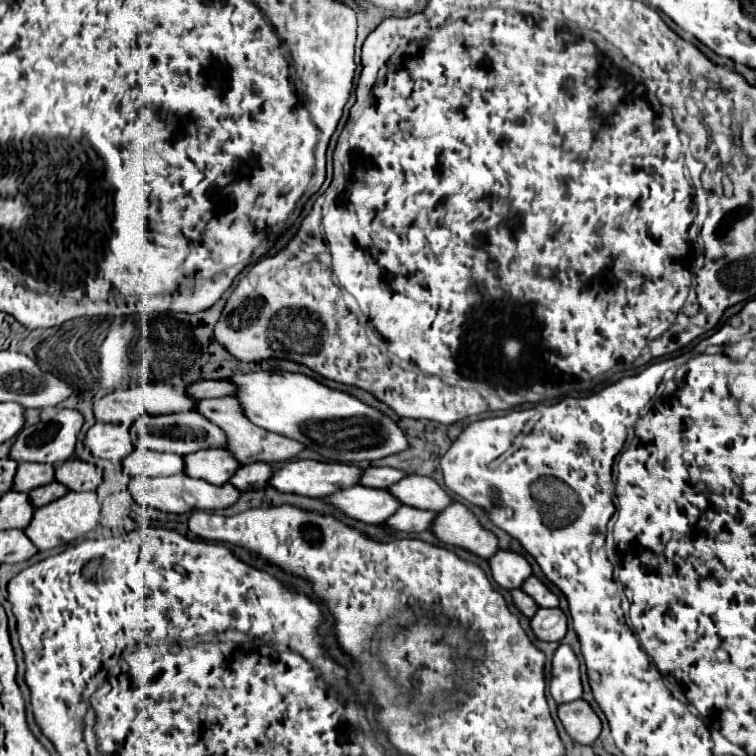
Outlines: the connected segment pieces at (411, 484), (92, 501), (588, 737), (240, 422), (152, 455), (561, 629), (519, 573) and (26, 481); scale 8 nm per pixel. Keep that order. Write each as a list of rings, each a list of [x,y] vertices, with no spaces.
[[[408,475],[396,485],[390,487],[390,493],[398,497],[404,505],[418,507],[418,509],[432,509],[442,511],[452,503],[452,497],[446,493],[442,485],[434,479],[426,479],[422,475]]]
[[[96,491],[68,493],[68,495],[60,497],[58,501],[48,503],[46,507],[38,507],[34,511],[32,523],[26,527],[24,533],[40,551],[50,551],[58,545],[66,545],[66,543],[86,535],[88,531],[96,529],[100,525],[100,517],[102,517],[102,501]]]
[[[576,699],[570,703],[564,703],[558,707],[558,717],[566,729],[566,733],[582,743],[582,745],[590,745],[596,741],[596,737],[602,731],[602,721],[596,715],[596,711],[590,707],[588,701],[584,699]]]
[[[234,395],[218,397],[218,399],[202,399],[196,409],[226,431],[228,449],[234,453],[236,459],[262,459],[264,463],[282,463],[294,459],[304,449],[302,443],[294,443],[292,439],[286,439],[278,433],[262,431],[262,427],[254,427],[254,423],[250,423],[246,415],[242,415],[242,409],[238,409],[238,399],[234,399]]]
[[[136,449],[122,461],[122,467],[128,475],[162,477],[162,475],[182,473],[186,463],[182,455],[160,453],[160,451],[150,451],[150,449]]]
[[[560,607],[538,609],[532,617],[532,631],[542,641],[560,641],[568,629],[568,617]]]
[[[498,551],[496,555],[490,557],[490,567],[492,567],[492,577],[498,585],[504,589],[516,589],[532,575],[532,565],[528,559],[520,553],[514,551]]]
[[[20,463],[14,479],[14,491],[32,491],[34,487],[48,485],[54,481],[54,465],[46,463]]]

